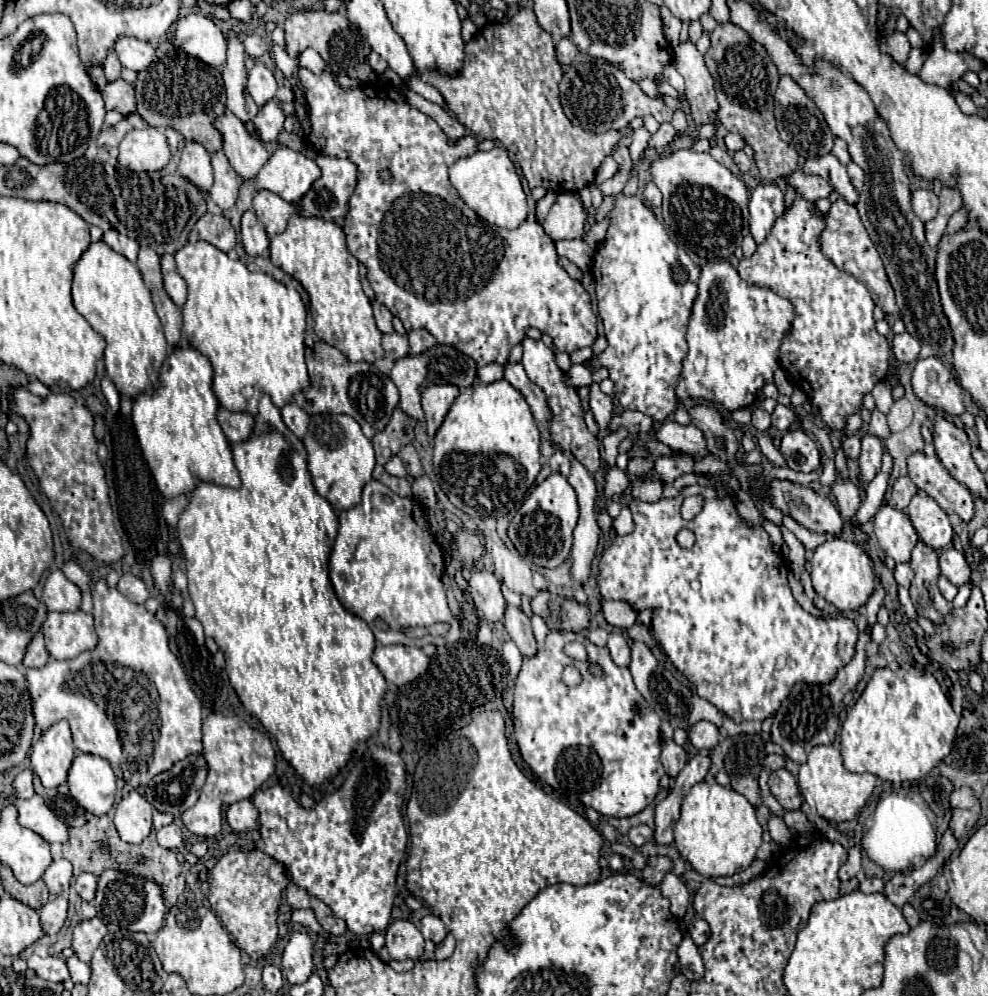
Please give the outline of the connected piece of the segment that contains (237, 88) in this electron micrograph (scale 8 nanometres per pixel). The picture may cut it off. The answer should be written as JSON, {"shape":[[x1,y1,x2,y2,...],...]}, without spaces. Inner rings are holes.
{"shape":[[233,29,227,33,227,63,223,69,223,81,227,91,227,109,243,123,251,123,259,107,247,93,245,49,239,35]]}

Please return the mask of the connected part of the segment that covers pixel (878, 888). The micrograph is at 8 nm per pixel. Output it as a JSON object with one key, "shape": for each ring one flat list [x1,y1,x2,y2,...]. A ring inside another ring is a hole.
{"shape":[[861,877,861,887,859,889,863,893,883,893,885,891,885,881,879,879,879,877,873,877,873,879]]}

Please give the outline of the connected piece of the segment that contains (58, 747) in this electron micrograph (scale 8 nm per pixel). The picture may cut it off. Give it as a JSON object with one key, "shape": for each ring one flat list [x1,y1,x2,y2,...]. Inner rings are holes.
{"shape":[[67,721,51,725,31,747,31,765,45,787,59,787,67,781,67,771,75,757]]}

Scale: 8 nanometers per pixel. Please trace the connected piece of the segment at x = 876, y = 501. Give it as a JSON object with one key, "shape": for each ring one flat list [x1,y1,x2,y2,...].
{"shape":[[889,451,883,453,883,467,881,467,881,473,869,483,867,487,867,497,865,501,861,503,861,509,857,511,857,517,855,521,859,525,863,525,867,519,873,517,873,513,877,513,877,509,881,507,883,499,885,499,885,491,887,491,887,479,889,479,889,473,891,473,891,467,893,467,893,457,889,455]]}

